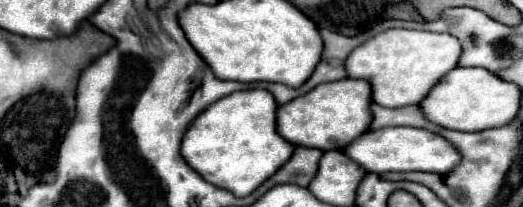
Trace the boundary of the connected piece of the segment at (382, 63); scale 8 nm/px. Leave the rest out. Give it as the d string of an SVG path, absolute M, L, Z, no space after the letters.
M392 28L352 50L346 68L350 78L362 78L372 84L372 100L376 104L400 108L418 106L428 96L432 86L436 86L444 74L458 66L458 60L460 40L450 34Z

